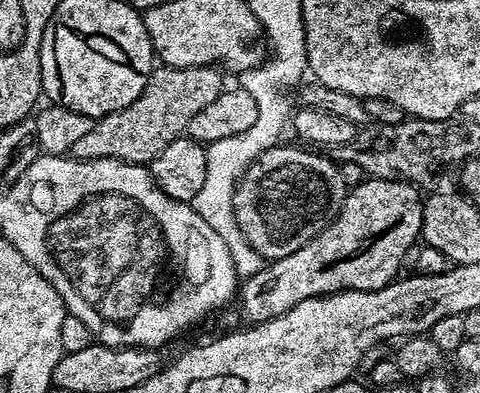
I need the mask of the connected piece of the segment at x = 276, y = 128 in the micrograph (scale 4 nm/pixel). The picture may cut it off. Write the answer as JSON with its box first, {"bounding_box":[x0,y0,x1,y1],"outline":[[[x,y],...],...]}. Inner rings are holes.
{"bounding_box":[191,104,287,280],"outline":[[[262,104],[259,108],[259,120],[255,120],[255,128],[247,132],[239,132],[239,136],[227,136],[227,140],[215,140],[208,143],[205,155],[207,156],[207,177],[203,180],[203,188],[194,196],[191,203],[194,212],[211,224],[211,232],[227,244],[227,252],[233,261],[233,267],[238,279],[244,280],[255,276],[263,265],[263,259],[251,244],[247,244],[247,236],[239,228],[235,220],[235,192],[237,183],[241,181],[241,175],[265,150],[278,145],[282,141],[281,133],[287,130],[287,118],[275,111],[269,110],[269,106]]]}

